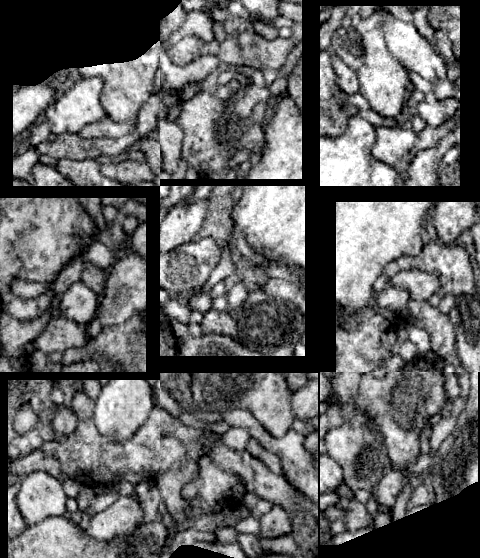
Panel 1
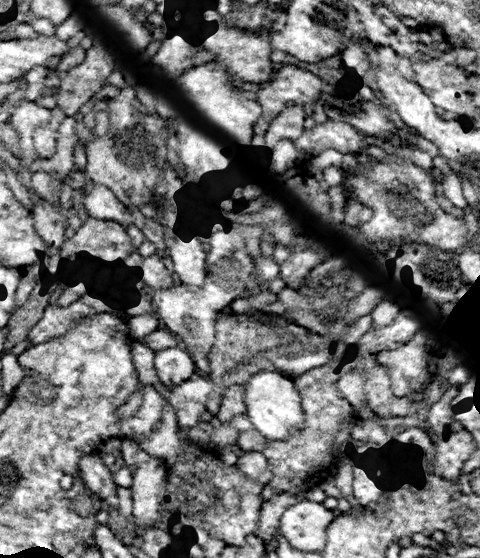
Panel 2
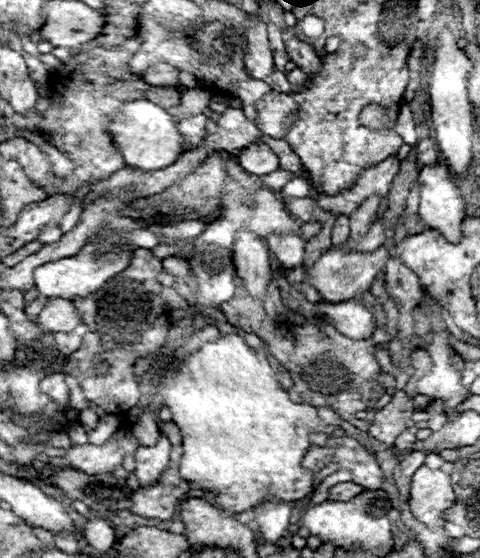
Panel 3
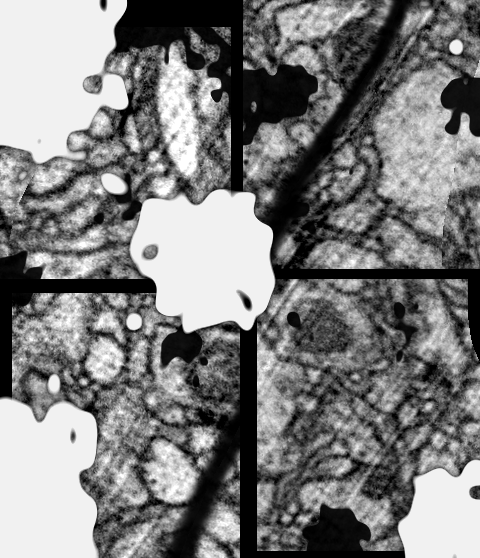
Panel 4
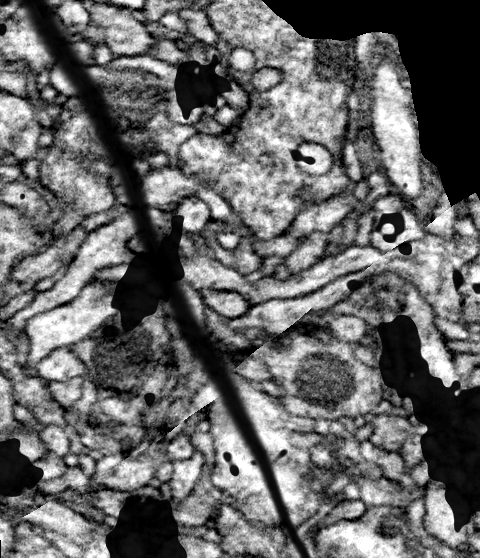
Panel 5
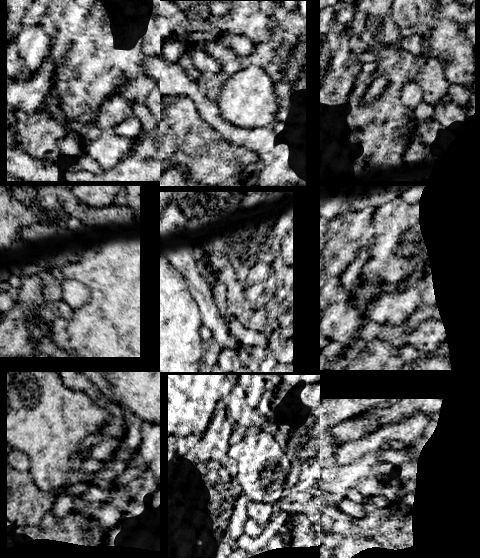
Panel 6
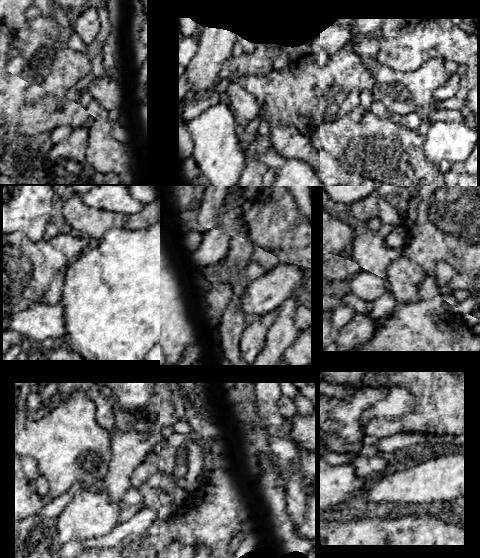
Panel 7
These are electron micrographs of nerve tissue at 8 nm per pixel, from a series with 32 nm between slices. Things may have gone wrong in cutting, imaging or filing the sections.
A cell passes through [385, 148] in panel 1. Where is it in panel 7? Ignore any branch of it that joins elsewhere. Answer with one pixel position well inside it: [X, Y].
[40, 322]

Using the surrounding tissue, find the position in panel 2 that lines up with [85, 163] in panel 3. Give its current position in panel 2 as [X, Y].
[327, 385]

